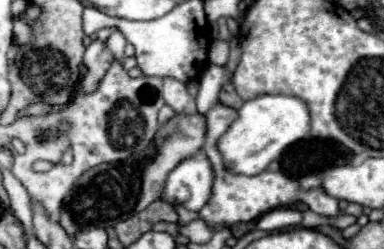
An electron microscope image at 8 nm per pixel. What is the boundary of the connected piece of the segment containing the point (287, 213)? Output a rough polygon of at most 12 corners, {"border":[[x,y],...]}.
{"border":[[276,208],[256,220],[264,232],[300,226],[300,210]]}

